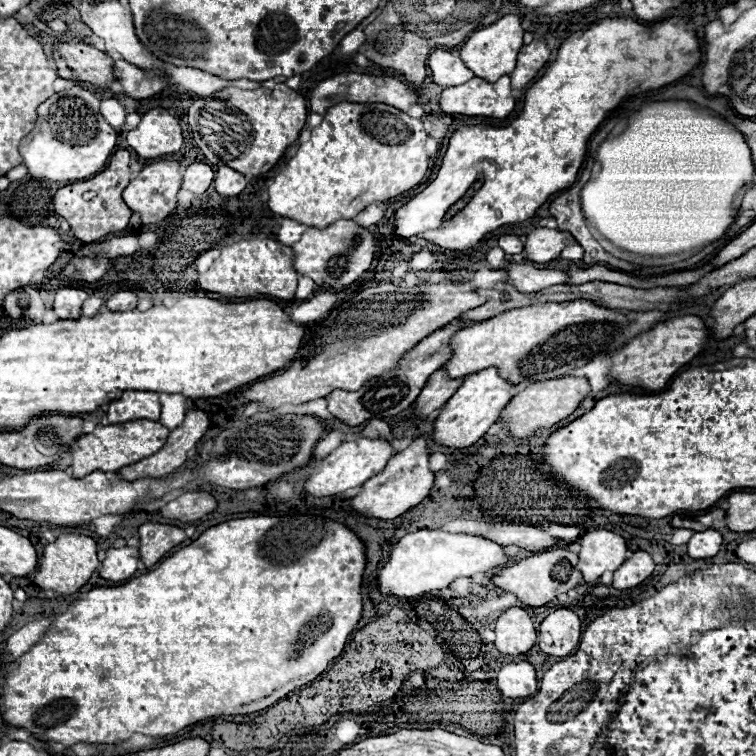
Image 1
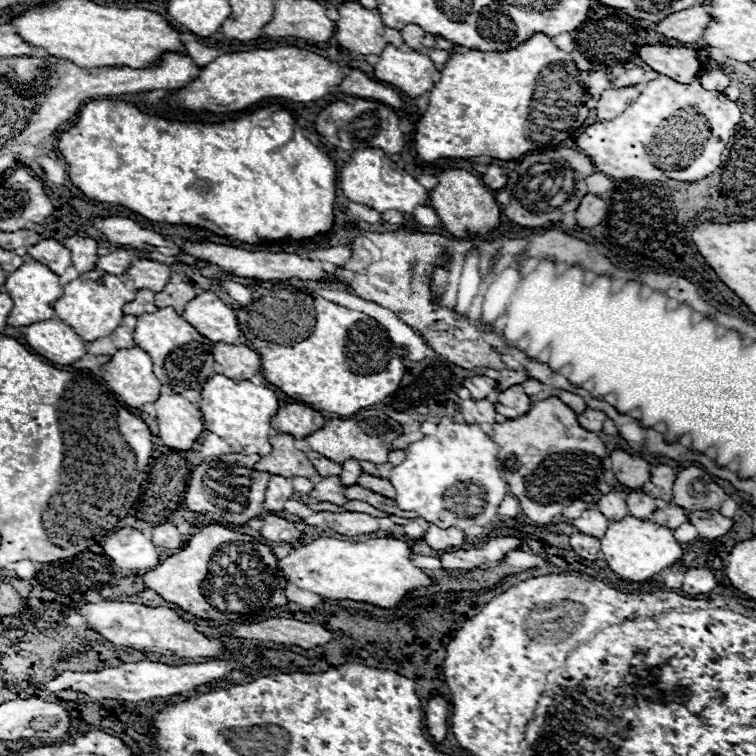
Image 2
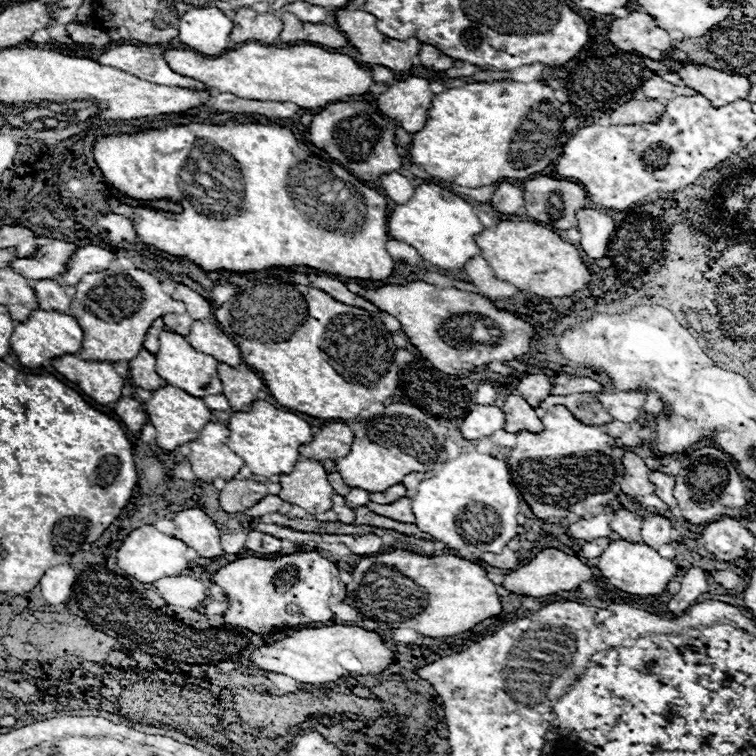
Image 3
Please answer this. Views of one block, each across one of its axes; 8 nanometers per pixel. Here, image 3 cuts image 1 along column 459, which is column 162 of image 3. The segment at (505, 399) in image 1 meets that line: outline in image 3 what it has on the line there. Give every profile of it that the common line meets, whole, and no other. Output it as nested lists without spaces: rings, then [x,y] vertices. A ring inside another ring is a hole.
[[[164,386],[156,392],[152,392],[152,400],[144,402],[146,414],[150,418],[150,424],[156,428],[156,444],[164,450],[176,450],[192,440],[196,440],[198,432],[210,422],[212,410],[206,408],[202,398],[194,398],[188,392],[182,392],[176,386]]]

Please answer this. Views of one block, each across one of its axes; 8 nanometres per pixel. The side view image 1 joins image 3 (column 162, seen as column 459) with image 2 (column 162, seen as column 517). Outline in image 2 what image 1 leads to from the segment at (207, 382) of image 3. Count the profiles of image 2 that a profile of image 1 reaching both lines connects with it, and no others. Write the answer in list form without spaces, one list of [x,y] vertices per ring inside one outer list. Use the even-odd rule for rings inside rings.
[[[172,306],[160,308],[154,314],[142,314],[138,316],[138,324],[134,330],[134,342],[140,346],[144,352],[150,354],[154,362],[154,374],[158,380],[172,388],[174,392],[184,392],[184,390],[200,390],[204,380],[208,376],[216,376],[214,372],[214,342],[198,334],[182,316],[174,312]]]

